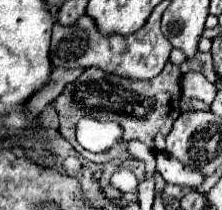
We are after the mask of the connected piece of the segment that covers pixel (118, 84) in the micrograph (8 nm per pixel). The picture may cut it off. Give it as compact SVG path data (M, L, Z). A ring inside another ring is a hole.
M167 63L163 67L163 71L149 81L141 81L141 79L131 81L125 77L105 73L101 69L87 69L79 79L75 79L73 83L69 83L65 87L65 91L55 99L53 105L55 105L59 119L61 119L59 133L85 159L103 165L111 159L135 159L127 151L127 141L133 141L133 139L143 141L153 153L163 153L165 151L165 137L167 137L173 121L181 115L179 101L181 101L181 71L179 71L179 65ZM81 117L91 117L97 121L117 121L123 127L121 143L117 143L111 151L107 151L103 155L95 155L95 153L89 153L89 151L77 147L75 123Z

